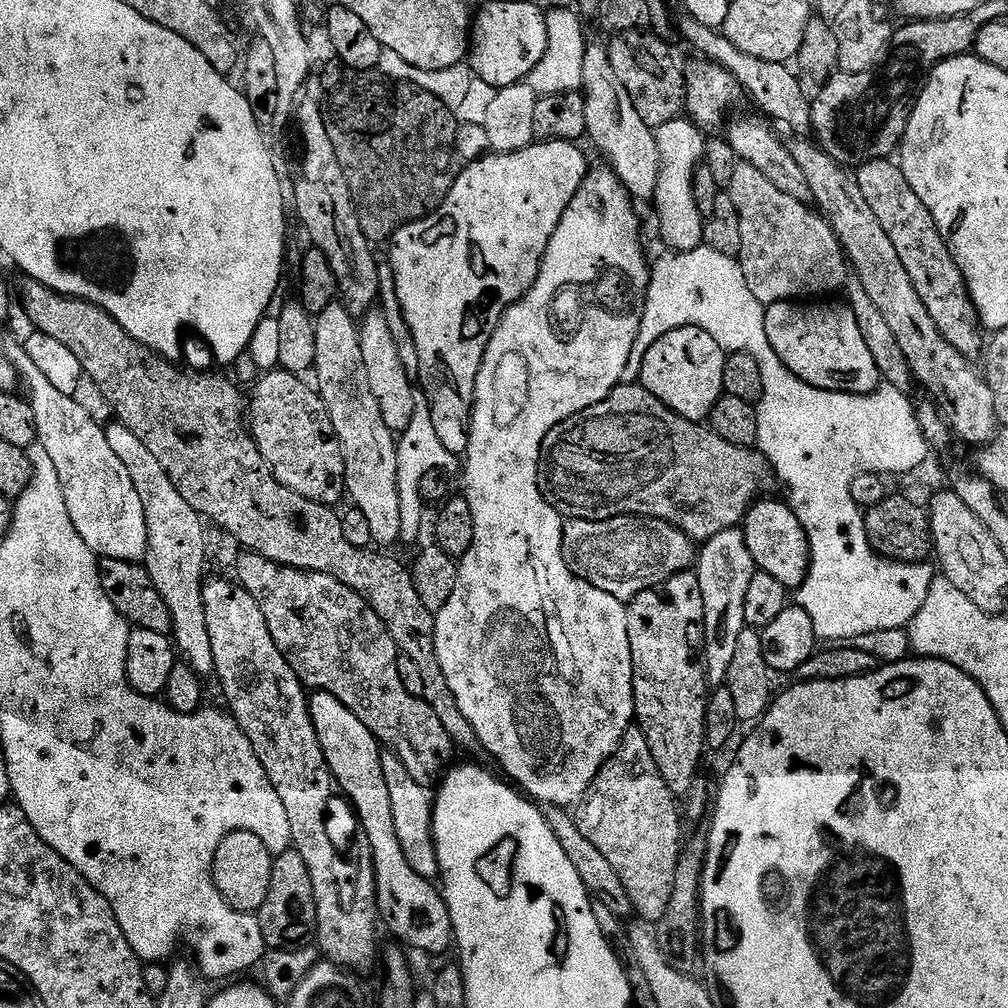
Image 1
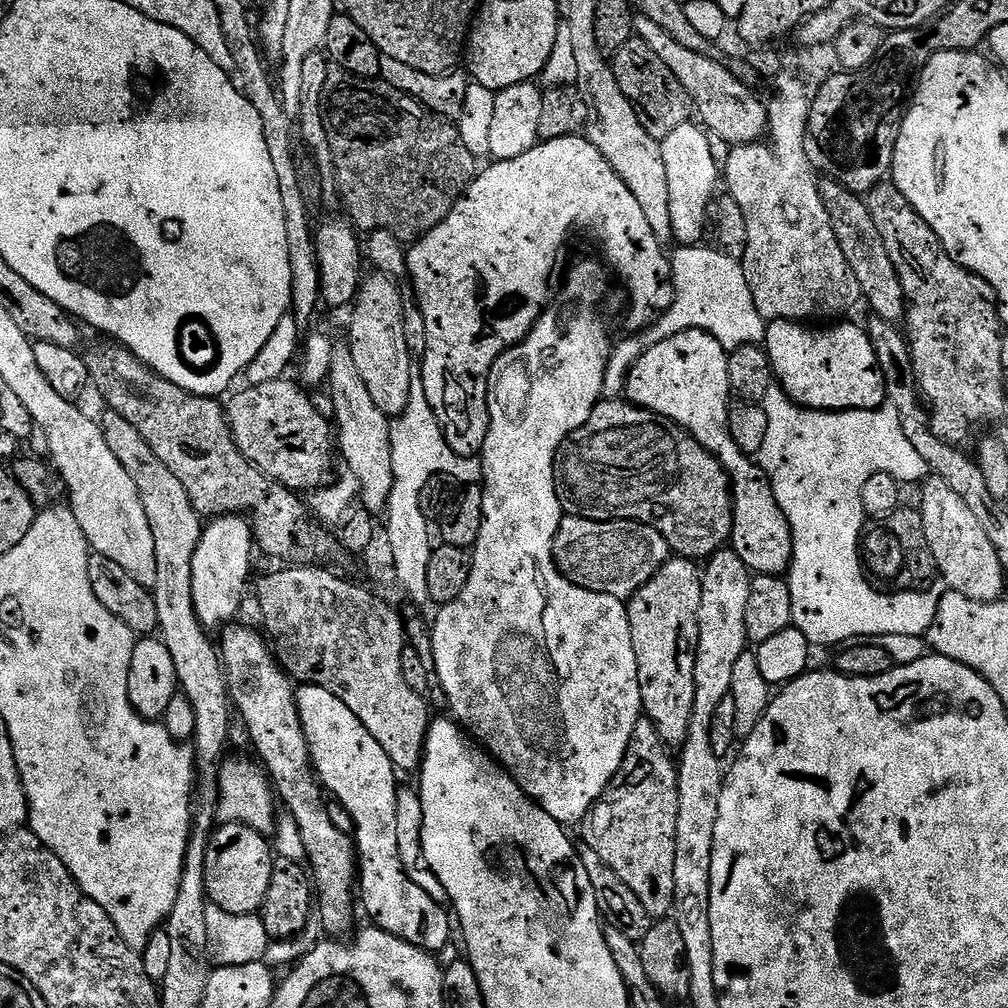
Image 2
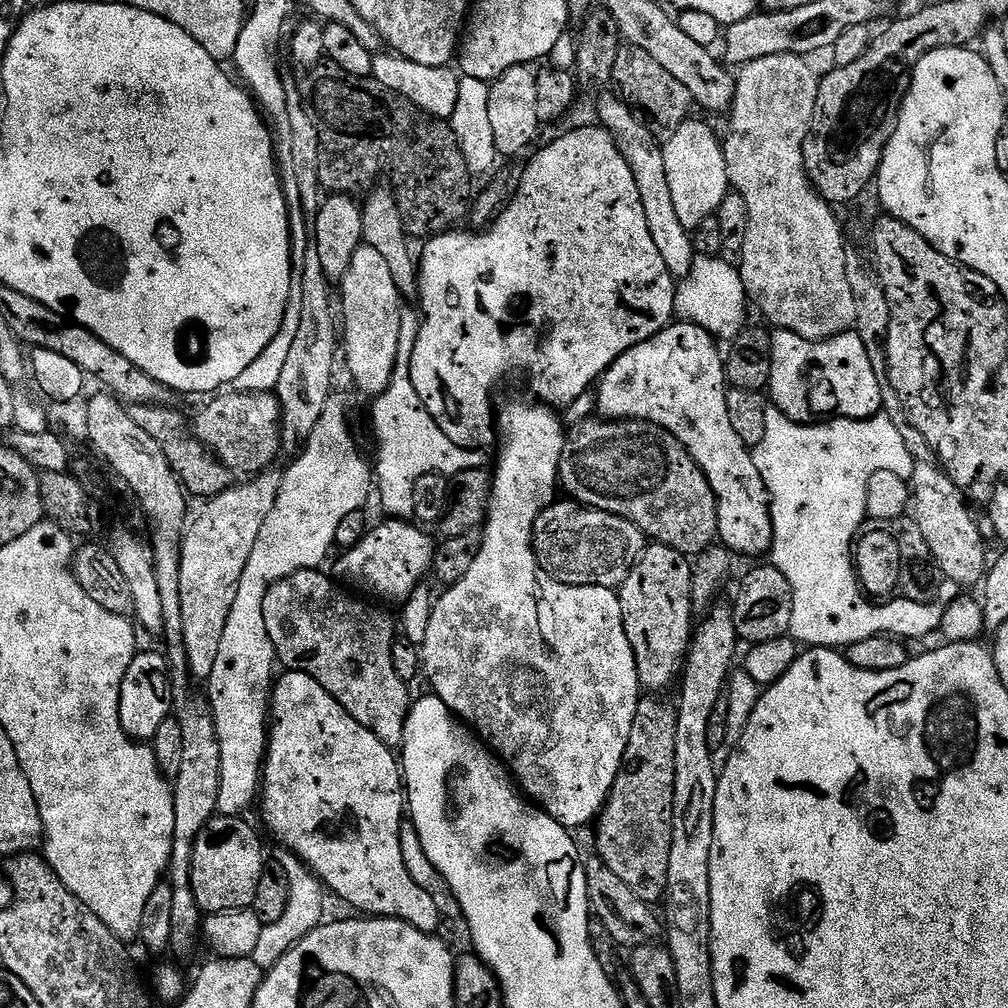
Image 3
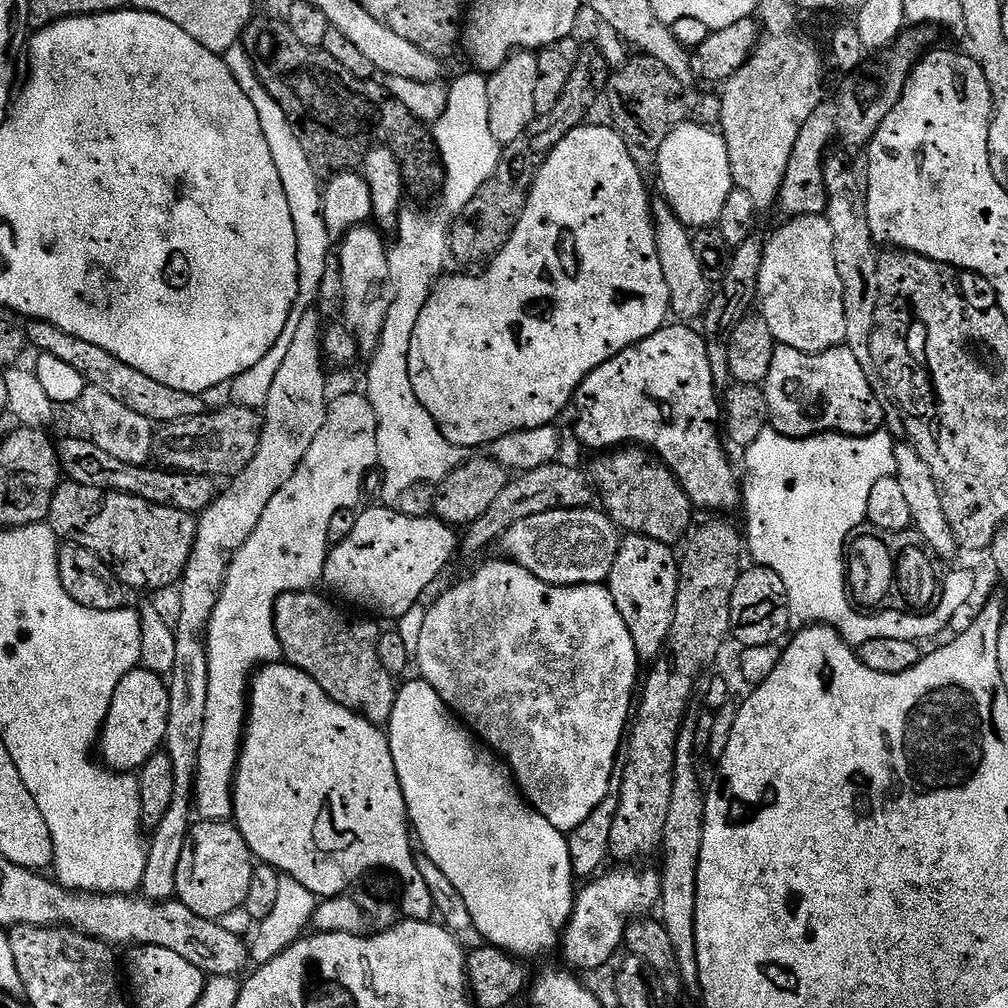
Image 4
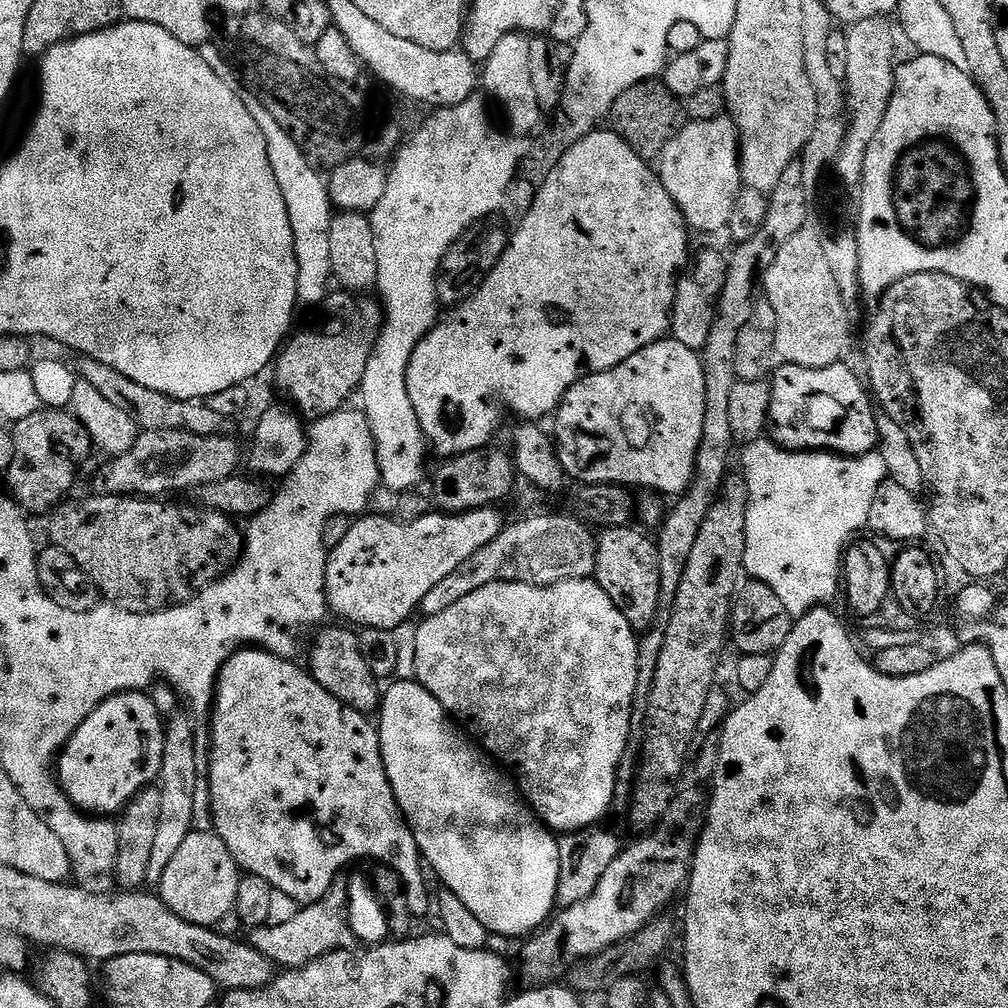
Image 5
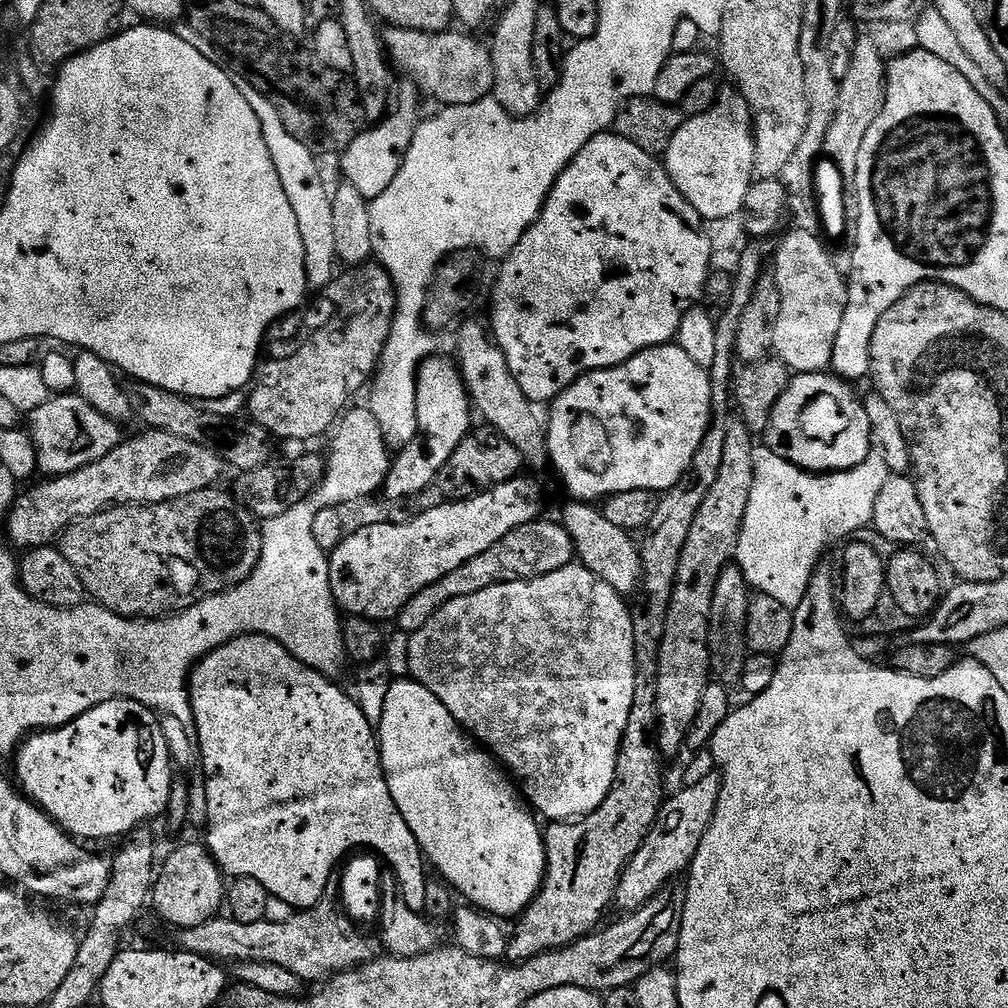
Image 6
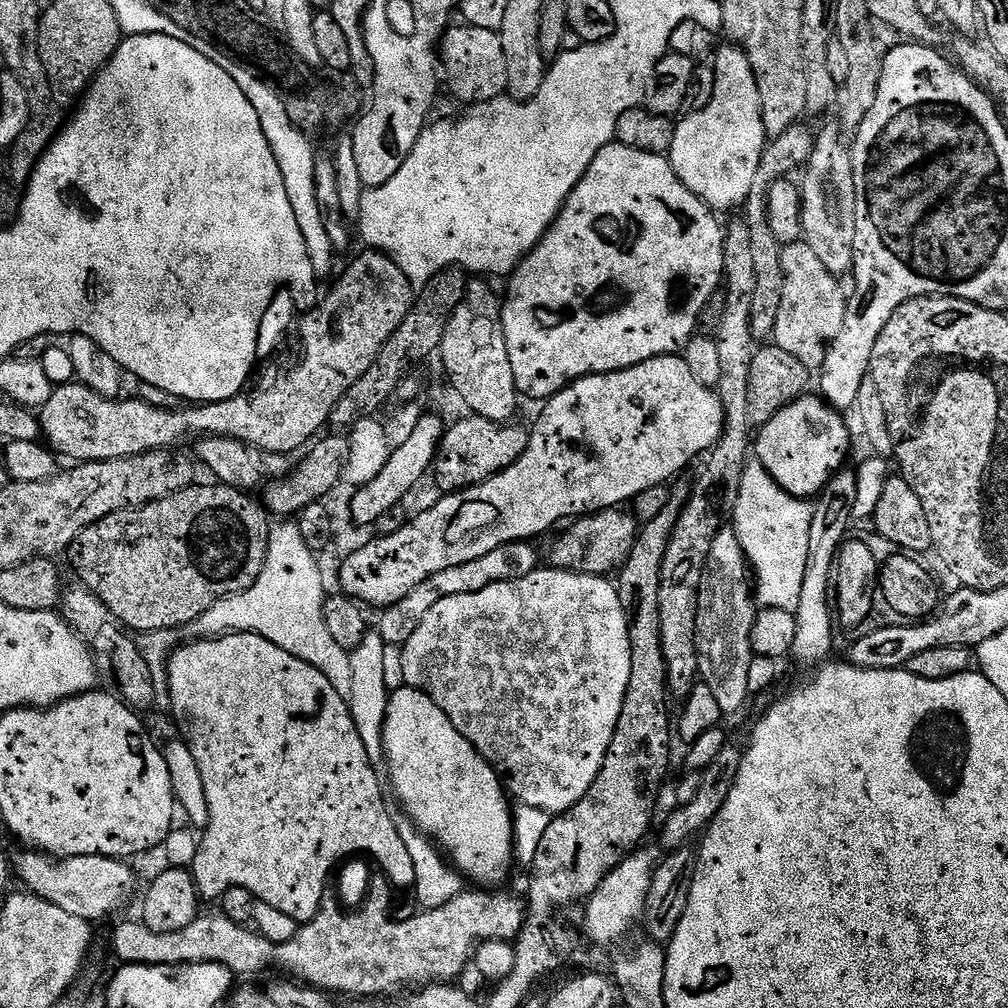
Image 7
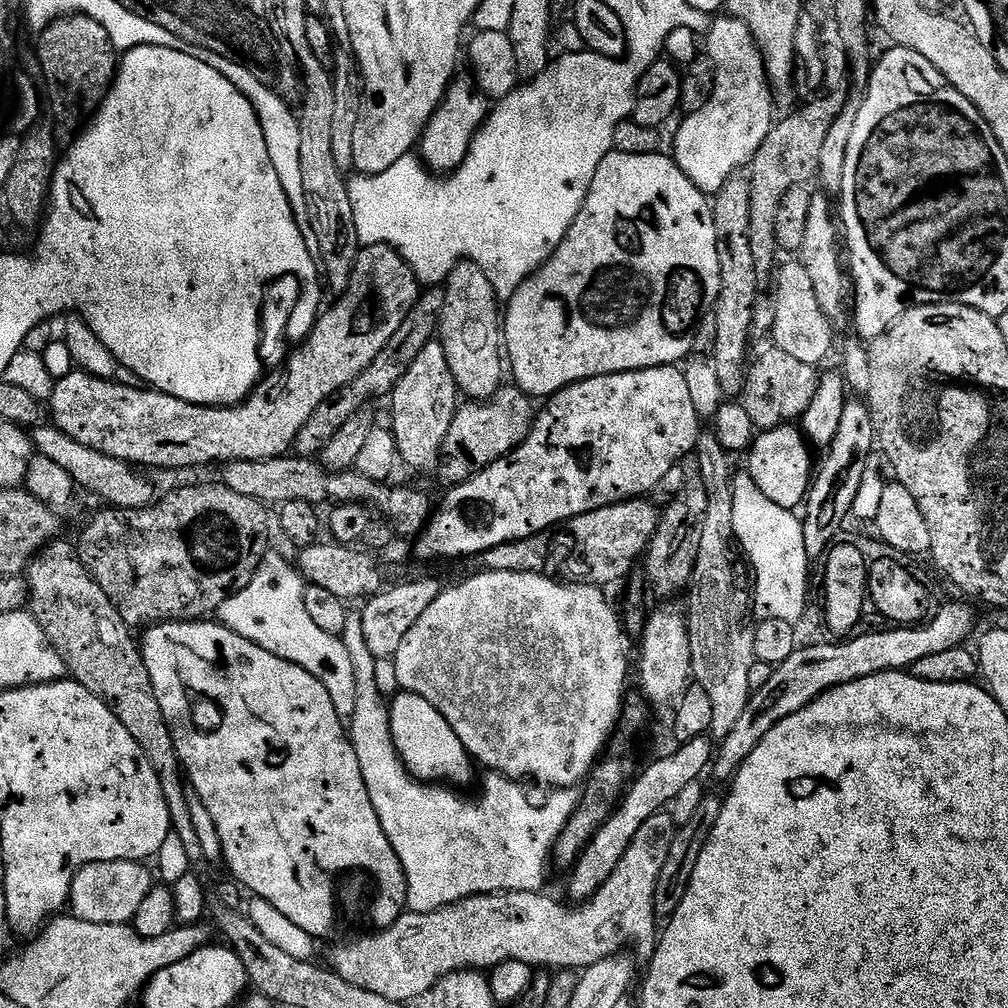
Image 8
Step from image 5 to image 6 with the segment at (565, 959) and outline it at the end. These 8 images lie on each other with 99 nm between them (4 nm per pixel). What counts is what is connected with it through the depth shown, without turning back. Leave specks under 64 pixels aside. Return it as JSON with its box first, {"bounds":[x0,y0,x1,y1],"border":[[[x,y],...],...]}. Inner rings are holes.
{"bounds":[614,771,722,913],"border":[[[719,771],[711,772],[702,778],[702,782],[689,788],[681,787],[679,791],[673,800],[671,797],[661,804],[651,834],[642,842],[638,854],[630,858],[620,881],[616,883],[614,904],[621,908],[621,913],[638,911],[643,904],[650,902],[650,898],[654,898],[654,894],[673,883],[679,872],[681,875],[691,868],[698,846],[702,846],[702,838],[714,818],[718,794],[722,794],[722,778]]]}

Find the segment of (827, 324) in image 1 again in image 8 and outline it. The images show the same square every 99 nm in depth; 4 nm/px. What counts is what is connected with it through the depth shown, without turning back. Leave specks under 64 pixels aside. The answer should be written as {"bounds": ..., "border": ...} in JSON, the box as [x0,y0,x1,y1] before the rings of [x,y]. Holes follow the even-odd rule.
{"bounds":[746,424,814,509],"border":[[[782,424],[779,428],[761,431],[753,439],[750,451],[747,453],[747,456],[749,455],[748,468],[746,468],[747,475],[751,476],[752,481],[758,486],[758,490],[762,490],[762,494],[766,494],[766,498],[770,498],[770,502],[774,502],[783,508],[799,509],[807,501],[814,479],[814,460],[812,464],[811,451],[813,452],[813,449],[803,431],[792,424]]]}

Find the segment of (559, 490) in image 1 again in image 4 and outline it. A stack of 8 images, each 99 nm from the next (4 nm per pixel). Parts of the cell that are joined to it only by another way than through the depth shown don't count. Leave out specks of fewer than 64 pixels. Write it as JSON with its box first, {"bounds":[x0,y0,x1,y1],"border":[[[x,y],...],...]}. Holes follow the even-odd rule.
{"bounds":[590,446,693,546],"border":[[[639,446],[609,451],[593,462],[590,479],[599,503],[600,500],[604,503],[601,504],[603,511],[617,528],[669,546],[676,546],[680,539],[683,541],[689,535],[693,527],[693,502],[682,490],[676,475],[653,453]]]}

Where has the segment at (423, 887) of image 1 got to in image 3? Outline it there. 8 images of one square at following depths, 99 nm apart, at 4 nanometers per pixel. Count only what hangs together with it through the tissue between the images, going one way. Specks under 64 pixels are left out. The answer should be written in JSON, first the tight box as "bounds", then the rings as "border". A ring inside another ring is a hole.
{"bounds":[262,671,442,934],"border":[[[285,671],[283,673],[284,677],[277,679],[275,681],[274,687],[271,690],[271,703],[270,703],[270,731],[267,733],[267,757],[263,765],[263,775],[262,775],[262,802],[264,798],[264,824],[269,828],[270,831],[276,835],[276,840],[280,843],[280,846],[283,846],[287,851],[292,852],[298,859],[300,859],[305,866],[311,870],[312,873],[319,878],[321,884],[324,885],[325,889],[329,893],[332,892],[340,900],[345,900],[352,908],[357,908],[357,913],[367,914],[372,918],[387,918],[390,920],[401,920],[406,922],[410,926],[414,926],[418,930],[423,932],[431,932],[433,934],[439,933],[441,930],[440,924],[442,925],[442,917],[438,906],[434,906],[434,898],[430,898],[430,894],[426,894],[426,890],[422,890],[422,886],[418,886],[418,882],[414,882],[414,878],[410,878],[410,870],[406,870],[406,862],[402,862],[402,842],[400,841],[400,827],[406,822],[406,785],[404,782],[404,777],[402,775],[402,764],[398,759],[397,753],[393,749],[388,748],[382,741],[375,736],[370,730],[366,730],[366,726],[362,726],[357,720],[354,719],[348,711],[341,706],[339,702],[332,697],[329,692],[322,690],[322,686],[318,686],[318,682],[314,682],[314,678],[310,678],[306,674],[301,672],[289,672]]]}

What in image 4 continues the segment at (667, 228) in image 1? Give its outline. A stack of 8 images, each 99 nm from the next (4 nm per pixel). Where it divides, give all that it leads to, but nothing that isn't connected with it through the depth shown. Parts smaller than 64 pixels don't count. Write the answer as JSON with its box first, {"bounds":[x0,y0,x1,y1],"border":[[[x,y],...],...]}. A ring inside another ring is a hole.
{"bounds":[654,122,734,230],"border":[[[685,122],[674,129],[666,142],[662,142],[654,160],[660,171],[663,199],[667,200],[677,218],[692,230],[719,225],[722,206],[726,206],[726,198],[734,187],[723,135],[711,128]]]}

